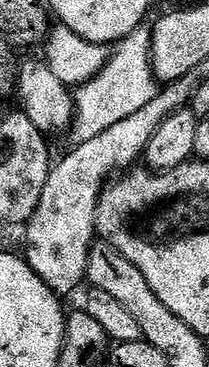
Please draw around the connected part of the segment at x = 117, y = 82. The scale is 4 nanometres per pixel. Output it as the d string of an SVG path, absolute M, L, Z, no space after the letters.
M141 26L111 49L107 66L91 82L75 89L75 116L70 136L76 144L81 144L102 134L102 130L110 130L122 118L130 118L130 114L142 110L157 91L158 81L152 72L152 33Z

